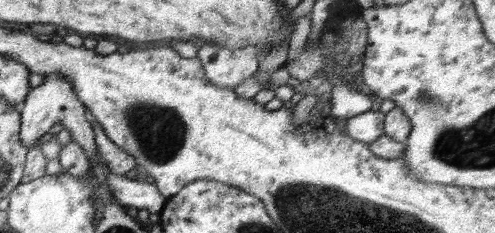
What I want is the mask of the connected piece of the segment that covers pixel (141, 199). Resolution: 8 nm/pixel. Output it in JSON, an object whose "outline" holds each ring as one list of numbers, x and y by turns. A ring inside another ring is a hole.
{"outline":[[112,171,106,172,106,178,115,200,124,206,132,207,134,211,146,208,149,213,158,213,167,201,151,183,128,179]]}

